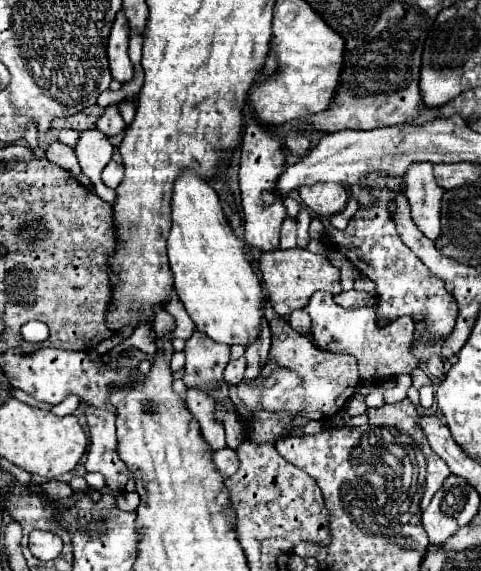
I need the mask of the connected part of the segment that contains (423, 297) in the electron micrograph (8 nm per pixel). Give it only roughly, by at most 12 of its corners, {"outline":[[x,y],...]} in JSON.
{"outline":[[364,174],[374,206],[326,236],[376,284],[378,314],[424,312],[426,338],[458,306],[394,228],[402,178]]}

